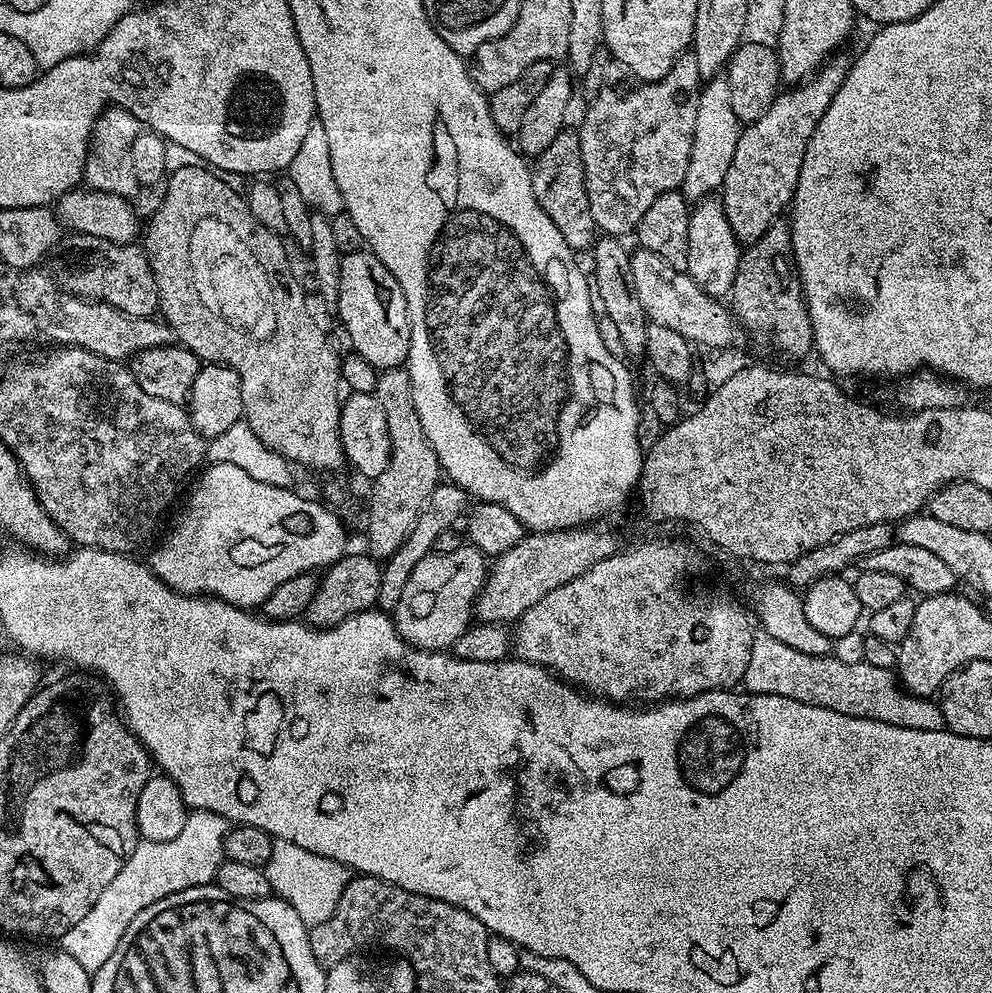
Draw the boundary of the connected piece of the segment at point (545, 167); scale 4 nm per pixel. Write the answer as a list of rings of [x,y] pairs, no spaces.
[[[571,130],[560,132],[558,138],[554,138],[554,142],[550,142],[550,146],[546,146],[546,150],[542,150],[542,154],[535,157],[531,170],[534,198],[538,206],[546,210],[550,222],[558,226],[562,238],[566,238],[566,242],[574,250],[591,249],[598,229],[590,214],[590,198],[586,194],[579,135]]]

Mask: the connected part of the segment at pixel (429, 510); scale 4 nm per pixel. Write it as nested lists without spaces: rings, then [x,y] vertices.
[[[451,482],[437,484],[436,489],[430,494],[430,498],[426,498],[426,506],[422,506],[422,510],[418,514],[418,522],[414,522],[414,530],[410,530],[406,542],[392,556],[383,561],[380,569],[382,586],[378,590],[376,599],[376,608],[379,611],[389,614],[395,612],[398,601],[402,598],[402,590],[406,587],[406,582],[409,580],[414,566],[418,566],[418,562],[422,562],[422,558],[430,555],[434,546],[434,538],[438,538],[438,534],[442,534],[442,530],[455,528],[465,519],[469,507],[470,497],[464,489]]]

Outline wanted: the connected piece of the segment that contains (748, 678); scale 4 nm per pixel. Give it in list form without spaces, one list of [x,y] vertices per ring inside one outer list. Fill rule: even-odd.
[[[760,630],[752,637],[750,646],[750,663],[746,666],[746,674],[742,681],[749,692],[758,694],[778,694],[782,698],[794,698],[798,702],[806,702],[810,706],[822,706],[826,710],[834,710],[838,714],[850,714],[854,718],[870,718],[878,722],[890,722],[890,726],[906,726],[910,730],[945,730],[944,715],[939,703],[926,696],[915,696],[900,683],[895,671],[882,666],[869,664],[847,664],[838,662],[833,656],[811,656],[802,654],[802,650],[794,650],[794,646],[786,646],[786,642],[778,642],[778,638],[770,638]]]

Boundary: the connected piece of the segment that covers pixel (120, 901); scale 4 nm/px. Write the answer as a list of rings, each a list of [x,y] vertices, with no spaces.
[[[193,811],[189,815],[186,826],[178,838],[170,838],[170,842],[150,842],[140,840],[131,854],[126,858],[122,870],[94,906],[77,924],[70,926],[66,934],[59,937],[58,944],[63,952],[70,954],[82,970],[95,974],[105,962],[118,950],[118,942],[122,942],[122,934],[126,934],[126,926],[146,910],[146,906],[154,906],[162,898],[170,898],[170,894],[178,894],[182,890],[190,890],[194,886],[213,883],[226,857],[224,854],[224,836],[228,832],[230,822],[213,812]]]

